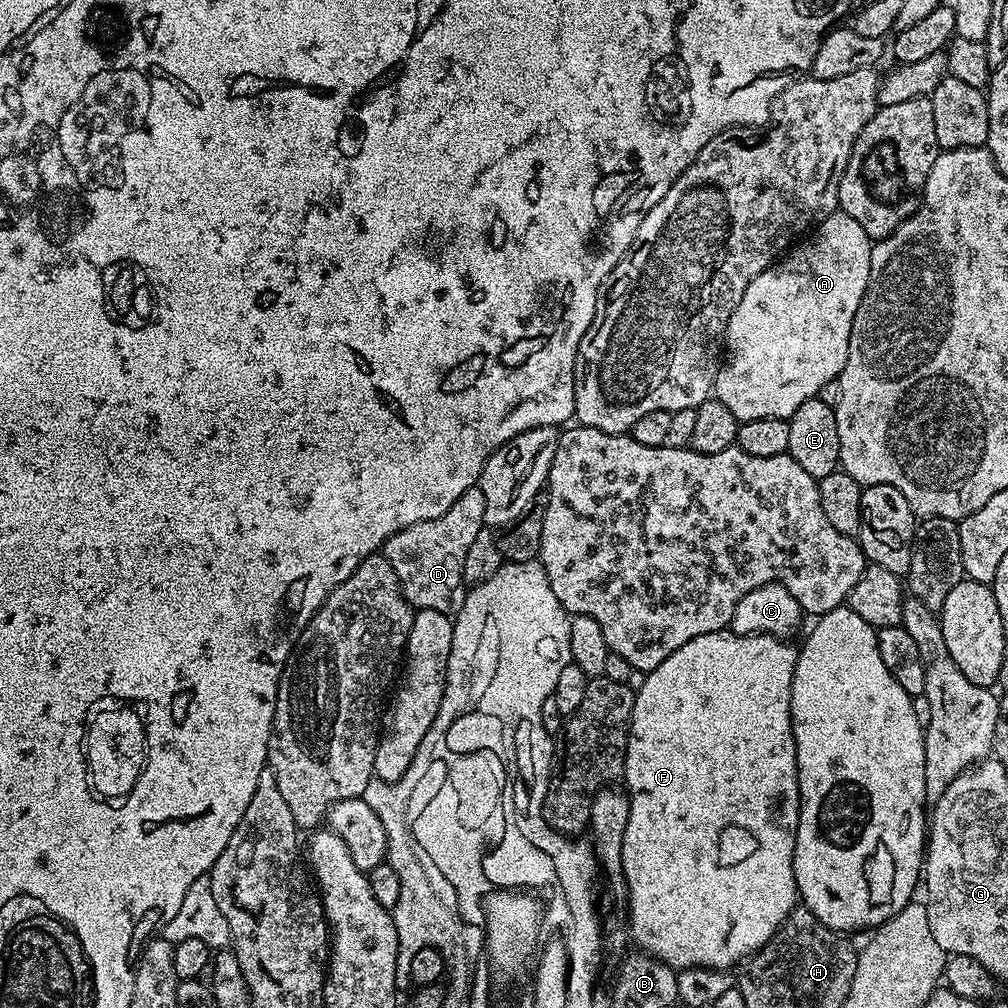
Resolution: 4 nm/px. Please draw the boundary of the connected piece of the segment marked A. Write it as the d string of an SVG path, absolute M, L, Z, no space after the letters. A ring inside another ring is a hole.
M839 210L831 212L811 229L807 238L789 247L772 267L762 270L762 274L746 286L742 302L738 302L734 314L730 314L726 351L716 369L714 385L715 399L722 400L738 422L758 418L787 420L788 400L799 402L819 397L822 386L839 377L846 366L854 314L858 314L858 306L866 294L873 243L873 237L861 232L854 218Z

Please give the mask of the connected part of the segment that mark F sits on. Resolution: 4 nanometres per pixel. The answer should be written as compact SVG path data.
M731 630L702 634L686 646L674 650L652 672L647 673L640 688L635 689L636 701L632 707L632 722L628 725L628 753L625 758L625 782L628 790L629 821L626 822L625 837L622 841L622 870L625 874L625 886L627 888L626 907L628 906L628 926L630 940L636 943L635 947L649 956L658 958L663 964L669 964L677 970L681 968L718 968L731 969L731 964L739 965L747 961L749 957L759 952L761 946L779 930L782 922L797 907L798 893L796 879L794 878L794 846L796 845L796 831L798 830L798 818L800 817L800 783L798 782L798 766L796 765L796 739L792 733L792 711L790 710L790 698L792 697L792 679L796 669L797 649L788 645L787 639L779 636L740 636Z

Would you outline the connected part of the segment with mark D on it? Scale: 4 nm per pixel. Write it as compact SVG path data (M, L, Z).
M477 486L466 490L466 494L462 494L462 498L458 498L458 502L438 519L406 526L384 541L382 554L390 566L394 566L404 599L413 609L425 608L449 614L459 612L466 595L462 562L466 562L466 550L470 550L474 538L485 531L485 514L486 498L482 498L482 490Z

